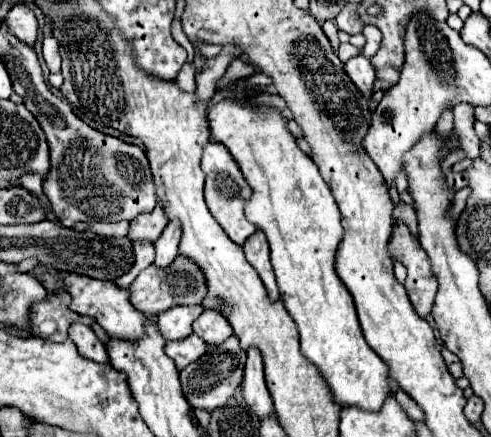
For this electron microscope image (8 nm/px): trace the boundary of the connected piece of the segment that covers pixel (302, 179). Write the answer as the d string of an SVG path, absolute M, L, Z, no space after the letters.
M229 96L209 108L207 120L211 128L211 140L227 146L227 150L239 164L245 180L253 188L253 196L245 206L245 216L267 236L271 248L271 264L277 276L281 300L299 328L301 354L321 372L329 390L333 392L335 402L341 408L355 406L361 410L379 412L385 400L391 396L389 366L365 344L357 312L353 306L353 298L349 290L343 286L343 282L335 276L333 260L335 250L343 238L343 228L339 208L327 182L321 178L313 160L297 148L295 138L287 130L287 120L279 114L279 110L243 108L237 102L237 96Z

